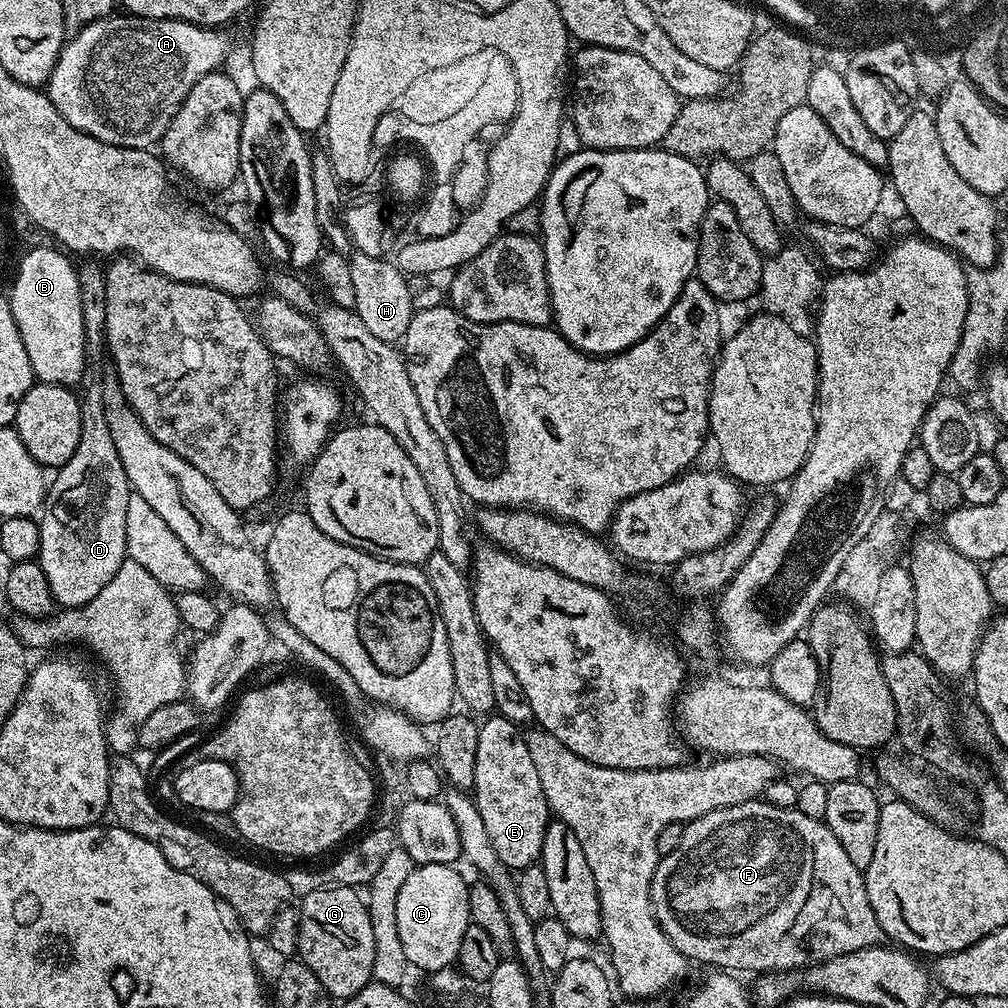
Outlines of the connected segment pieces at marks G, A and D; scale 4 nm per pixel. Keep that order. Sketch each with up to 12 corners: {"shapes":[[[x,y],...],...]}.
{"shapes":[[[303,893],[296,943],[333,1001],[373,983],[365,897]],[[113,14],[58,54],[46,95],[78,131],[159,145],[216,26]],[[99,367],[78,446],[47,485],[38,563],[61,609],[128,554],[134,495],[106,426]]]}

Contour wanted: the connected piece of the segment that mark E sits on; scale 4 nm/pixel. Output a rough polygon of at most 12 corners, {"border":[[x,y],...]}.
{"border":[[478,730],[474,799],[509,870],[539,861],[550,809],[525,733]]}

